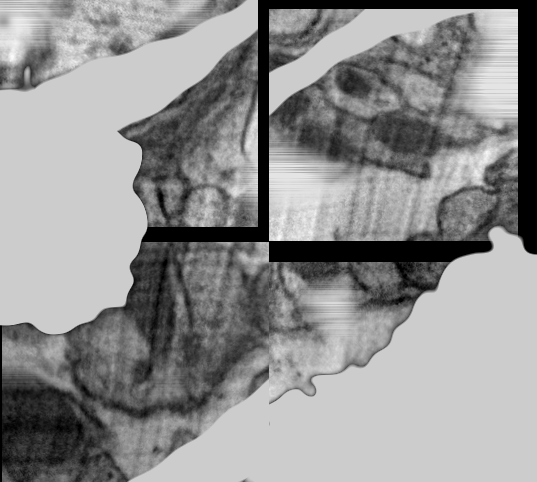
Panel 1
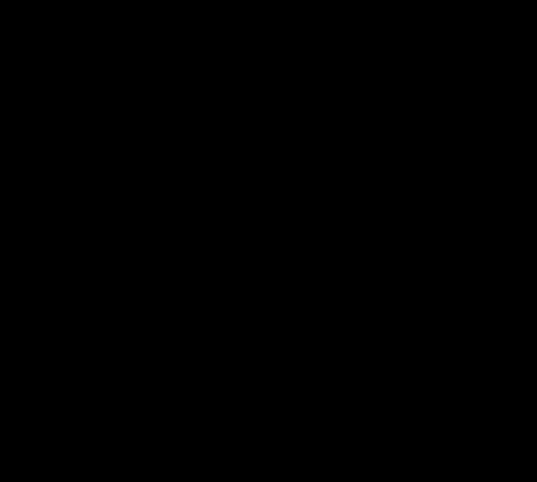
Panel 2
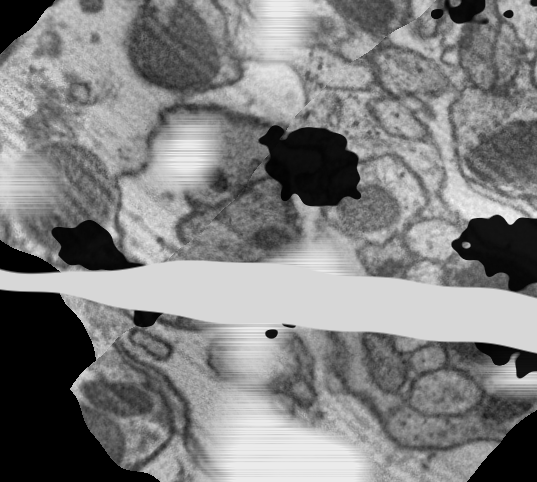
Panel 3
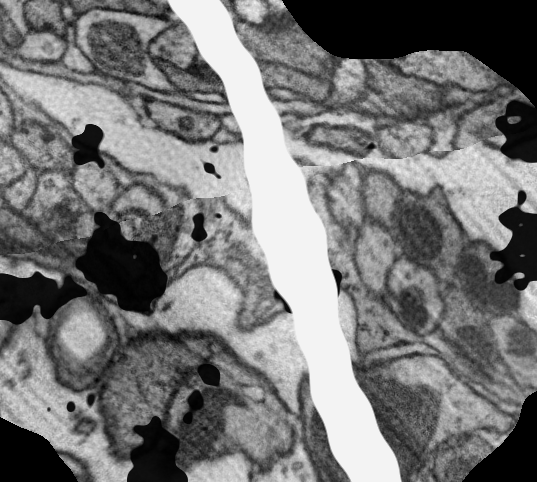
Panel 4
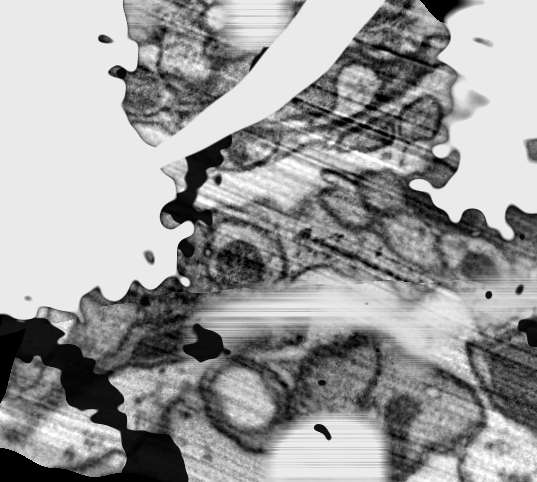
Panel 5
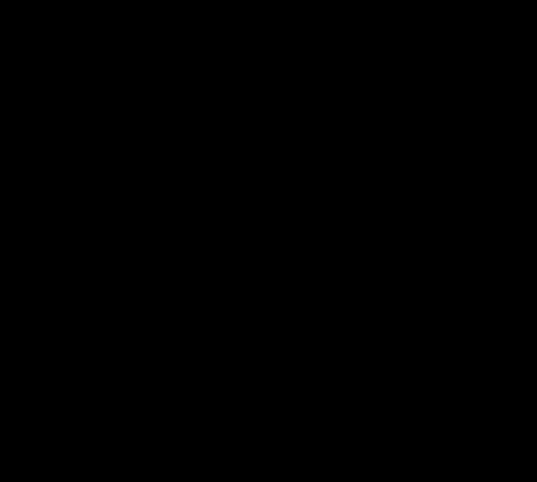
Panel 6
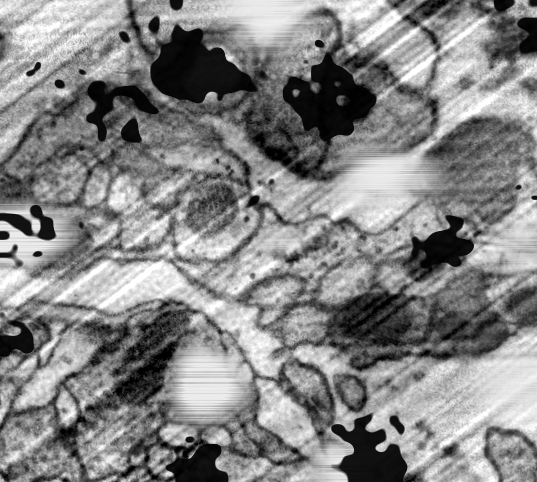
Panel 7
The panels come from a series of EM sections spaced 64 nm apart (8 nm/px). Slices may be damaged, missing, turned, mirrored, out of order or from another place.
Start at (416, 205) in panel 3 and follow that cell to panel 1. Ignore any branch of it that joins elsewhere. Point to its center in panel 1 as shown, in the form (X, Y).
(318, 273)

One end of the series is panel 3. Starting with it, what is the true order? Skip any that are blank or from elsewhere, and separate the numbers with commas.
3, 7, 5, 4, 1

